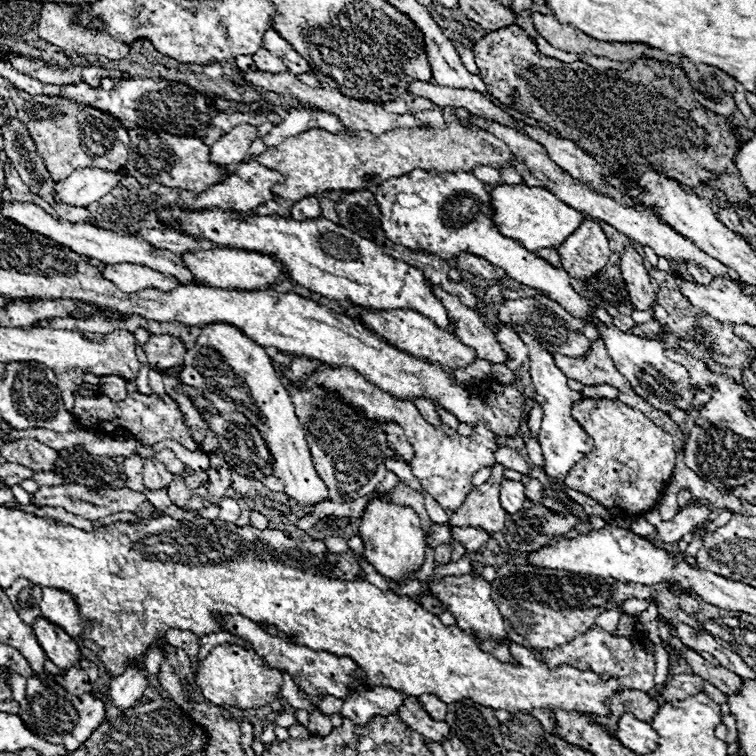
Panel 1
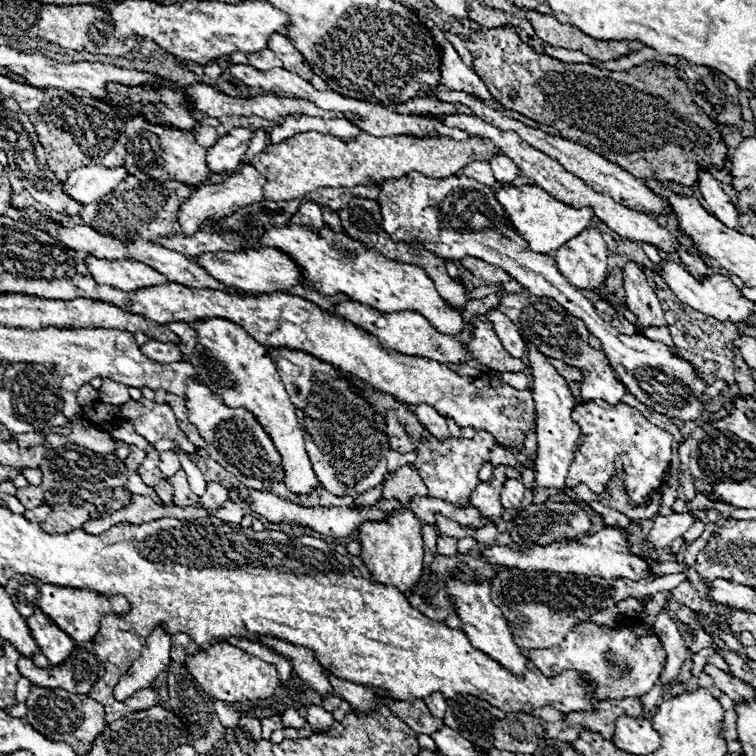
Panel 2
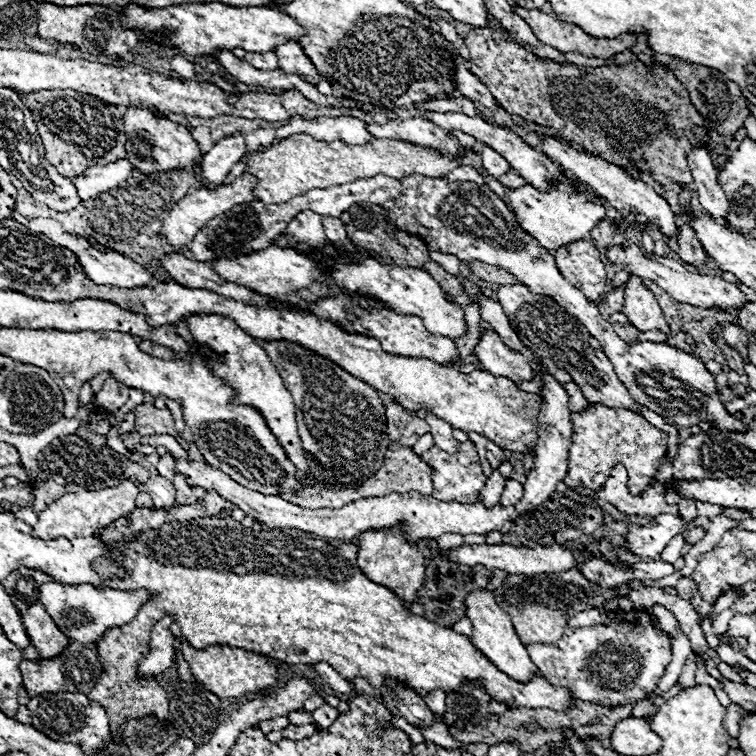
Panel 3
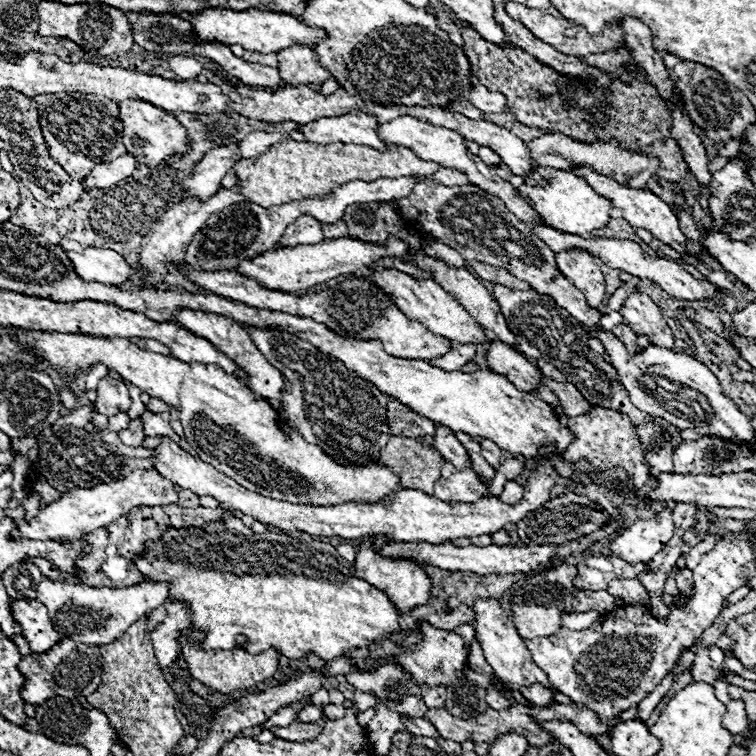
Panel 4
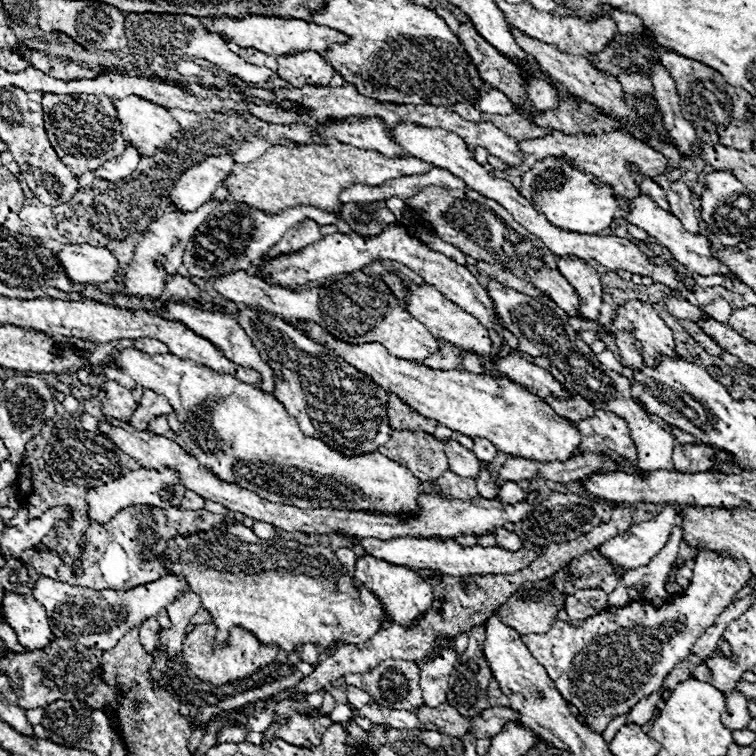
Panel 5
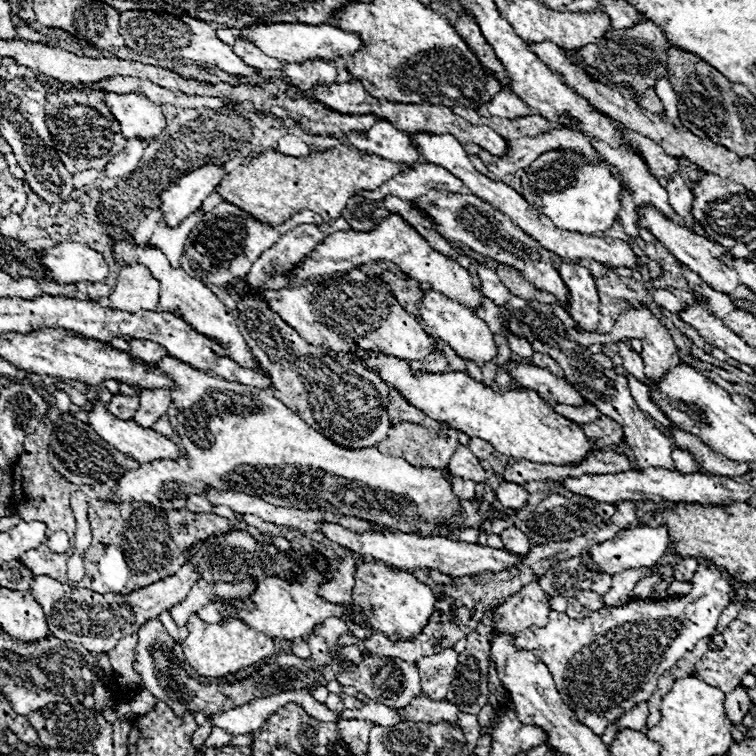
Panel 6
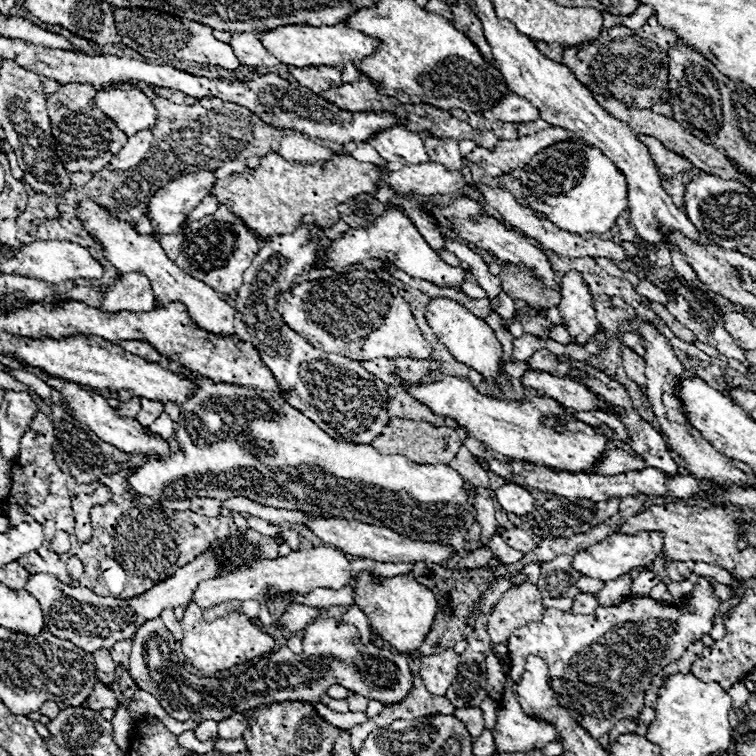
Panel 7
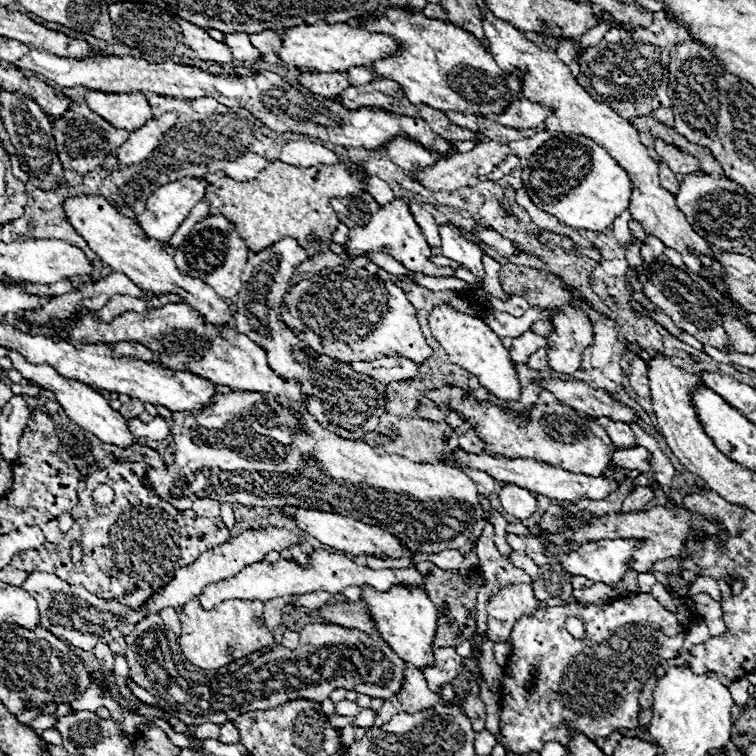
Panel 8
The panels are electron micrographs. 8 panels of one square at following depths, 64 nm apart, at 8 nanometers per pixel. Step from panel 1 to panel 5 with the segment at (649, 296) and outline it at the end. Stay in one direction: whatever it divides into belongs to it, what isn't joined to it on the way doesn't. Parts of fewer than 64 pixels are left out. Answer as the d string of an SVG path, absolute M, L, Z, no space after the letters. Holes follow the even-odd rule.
M632 300L618 308L618 318L610 328L610 336L614 336L618 330L628 332L642 342L642 358L646 366L656 366L660 354L676 356L670 328L664 324L664 320L660 320L648 302Z

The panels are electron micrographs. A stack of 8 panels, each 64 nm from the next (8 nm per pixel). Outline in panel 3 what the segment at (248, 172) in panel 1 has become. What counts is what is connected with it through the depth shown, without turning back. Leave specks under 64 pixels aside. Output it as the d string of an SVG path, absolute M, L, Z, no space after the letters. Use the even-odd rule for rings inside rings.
M242 174L240 178L236 178L232 184L228 186L218 186L216 190L206 190L206 188L198 188L198 190L192 190L190 194L186 194L180 202L174 204L174 208L170 210L168 218L162 222L162 228L160 228L160 236L164 238L164 242L168 242L172 246L174 252L182 254L184 248L192 242L192 238L196 236L196 232L200 228L204 228L208 224L210 218L230 210L234 204L242 204L242 202L252 202L254 196L252 196L252 188L254 188L254 178L250 174Z

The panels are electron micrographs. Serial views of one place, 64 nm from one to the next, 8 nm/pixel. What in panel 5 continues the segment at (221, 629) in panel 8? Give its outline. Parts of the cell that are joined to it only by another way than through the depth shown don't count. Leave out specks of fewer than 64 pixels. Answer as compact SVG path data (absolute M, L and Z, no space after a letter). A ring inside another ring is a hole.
M194 624L192 632L186 634L186 640L182 644L182 652L184 652L184 662L188 664L188 668L204 682L212 682L216 686L222 686L226 682L238 682L250 674L254 674L256 670L276 664L276 646L274 644L260 644L260 640L256 636L252 636L250 632L242 630L242 628L232 628L228 632L228 642L222 648L214 648L214 638L216 638L216 626L214 624Z

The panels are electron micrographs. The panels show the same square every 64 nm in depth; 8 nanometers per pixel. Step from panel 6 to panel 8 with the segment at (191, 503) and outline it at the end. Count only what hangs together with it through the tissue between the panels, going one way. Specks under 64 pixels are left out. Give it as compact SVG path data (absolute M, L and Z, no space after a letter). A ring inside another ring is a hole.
M200 498L194 502L192 510L204 518L218 518L220 516L220 502L214 502L210 498Z

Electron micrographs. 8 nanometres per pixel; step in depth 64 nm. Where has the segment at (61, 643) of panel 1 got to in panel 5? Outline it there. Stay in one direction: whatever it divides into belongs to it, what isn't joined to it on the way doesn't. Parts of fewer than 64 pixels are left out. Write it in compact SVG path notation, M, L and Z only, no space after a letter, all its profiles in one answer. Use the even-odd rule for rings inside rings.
M6 592L2 616L4 622L16 632L18 642L28 650L44 648L56 638L48 626L46 610L40 606L40 602L34 600L32 594Z

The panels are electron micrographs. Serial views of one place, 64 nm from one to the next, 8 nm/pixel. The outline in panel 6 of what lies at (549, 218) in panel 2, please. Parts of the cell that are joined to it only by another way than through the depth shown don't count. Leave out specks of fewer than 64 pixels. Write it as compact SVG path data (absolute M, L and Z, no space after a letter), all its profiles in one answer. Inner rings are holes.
M556 150L556 152L544 152L538 156L538 160L532 162L532 168L526 168L520 174L520 180L524 186L520 194L528 204L532 204L540 214L548 216L558 228L568 230L568 232L580 232L580 234L600 234L606 232L618 218L618 212L622 208L620 204L620 192L622 192L622 182L610 174L610 168L606 162L596 162L596 164L586 164L584 158L578 152L568 152L568 150Z

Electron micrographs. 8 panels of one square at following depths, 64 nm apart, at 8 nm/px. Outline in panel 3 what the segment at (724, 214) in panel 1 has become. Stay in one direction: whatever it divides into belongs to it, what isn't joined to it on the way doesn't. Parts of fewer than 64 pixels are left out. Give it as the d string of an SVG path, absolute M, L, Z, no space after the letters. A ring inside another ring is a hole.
M696 146L688 152L688 164L694 176L698 200L704 210L712 214L712 218L720 220L728 212L728 200L720 186L716 184L716 170L712 166L712 158L706 148Z

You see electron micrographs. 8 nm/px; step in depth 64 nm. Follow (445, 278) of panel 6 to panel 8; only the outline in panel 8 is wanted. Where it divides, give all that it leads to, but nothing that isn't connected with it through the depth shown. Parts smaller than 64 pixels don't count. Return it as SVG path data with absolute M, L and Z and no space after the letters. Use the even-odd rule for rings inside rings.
M396 198L390 204L382 206L366 226L352 228L350 230L350 240L348 240L346 246L350 250L350 258L362 256L366 250L376 250L376 252L386 252L386 254L394 256L400 264L404 264L412 272L422 272L426 276L454 276L452 268L436 266L432 262L430 246L428 246L420 226L416 224L416 220L414 220L414 216L410 212L410 206L408 206L408 202L404 198Z

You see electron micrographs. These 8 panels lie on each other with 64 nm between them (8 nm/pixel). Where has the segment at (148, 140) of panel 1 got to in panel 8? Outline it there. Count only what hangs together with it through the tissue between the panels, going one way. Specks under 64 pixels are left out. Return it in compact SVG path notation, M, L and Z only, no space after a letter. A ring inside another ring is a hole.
M88 92L86 98L88 108L98 116L104 116L114 128L122 128L126 132L134 132L142 128L148 118L152 118L152 108L142 92L126 92L126 94L104 94L104 92Z

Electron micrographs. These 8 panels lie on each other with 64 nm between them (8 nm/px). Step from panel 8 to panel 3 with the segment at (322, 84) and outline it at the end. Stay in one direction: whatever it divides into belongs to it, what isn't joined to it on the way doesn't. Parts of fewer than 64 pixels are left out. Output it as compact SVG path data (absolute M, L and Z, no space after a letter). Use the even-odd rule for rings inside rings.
M288 42L276 48L276 56L280 62L280 70L288 72L288 74L298 74L304 80L308 80L308 84L318 84L322 80L322 76L318 74L318 70L312 66L310 58L304 54L302 46L298 42Z

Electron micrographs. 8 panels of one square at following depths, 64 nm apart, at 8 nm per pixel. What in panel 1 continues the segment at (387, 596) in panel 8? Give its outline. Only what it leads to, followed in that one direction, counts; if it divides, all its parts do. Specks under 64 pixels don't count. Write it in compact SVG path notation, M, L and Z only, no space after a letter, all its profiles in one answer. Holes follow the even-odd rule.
M372 500L360 518L358 536L364 542L364 558L376 568L380 576L388 582L404 584L414 578L424 562L424 530L420 528L420 518L412 508L396 506L390 500Z

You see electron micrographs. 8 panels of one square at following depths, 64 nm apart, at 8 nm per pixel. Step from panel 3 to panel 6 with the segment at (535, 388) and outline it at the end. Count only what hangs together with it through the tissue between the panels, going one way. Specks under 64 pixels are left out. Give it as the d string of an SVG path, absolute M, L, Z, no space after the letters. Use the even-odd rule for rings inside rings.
M554 404L554 410L562 416L566 416L568 420L572 422L578 422L578 424L588 424L592 420L598 420L602 414L600 410L596 410L592 404L586 404L584 408L574 408L574 406L564 406L564 404Z

